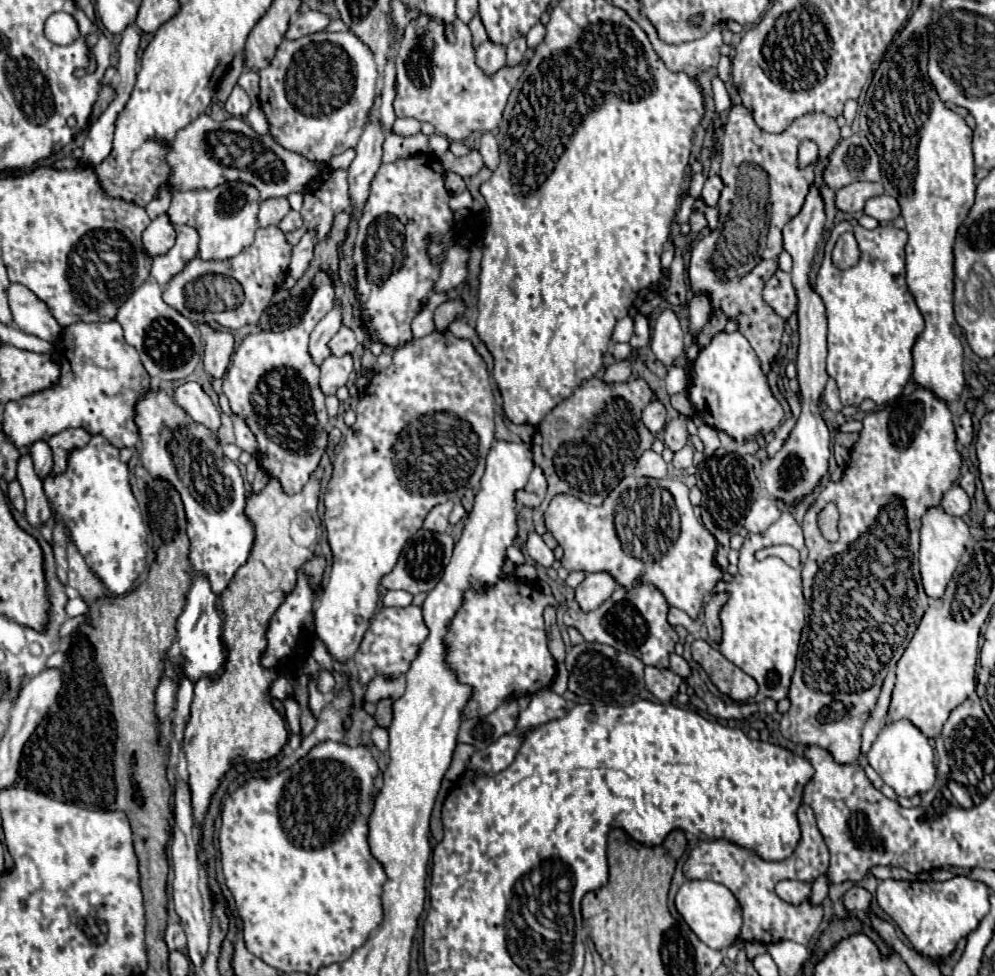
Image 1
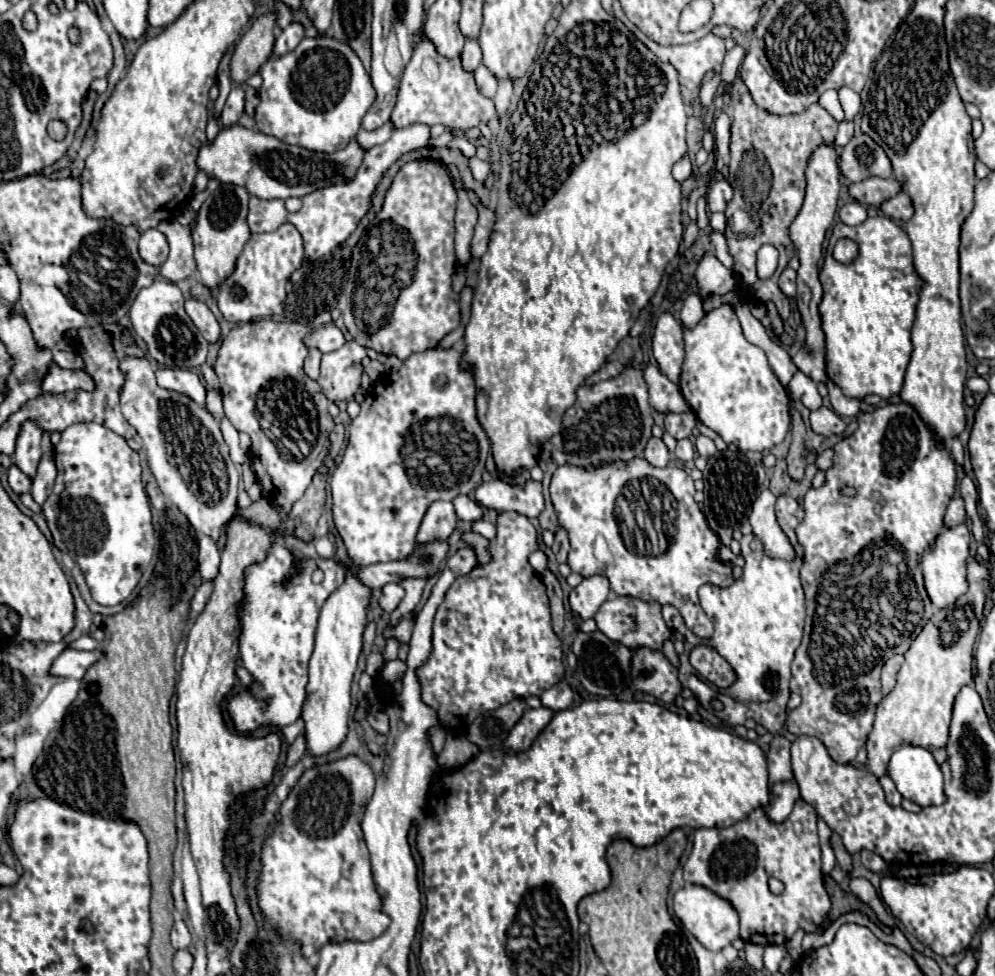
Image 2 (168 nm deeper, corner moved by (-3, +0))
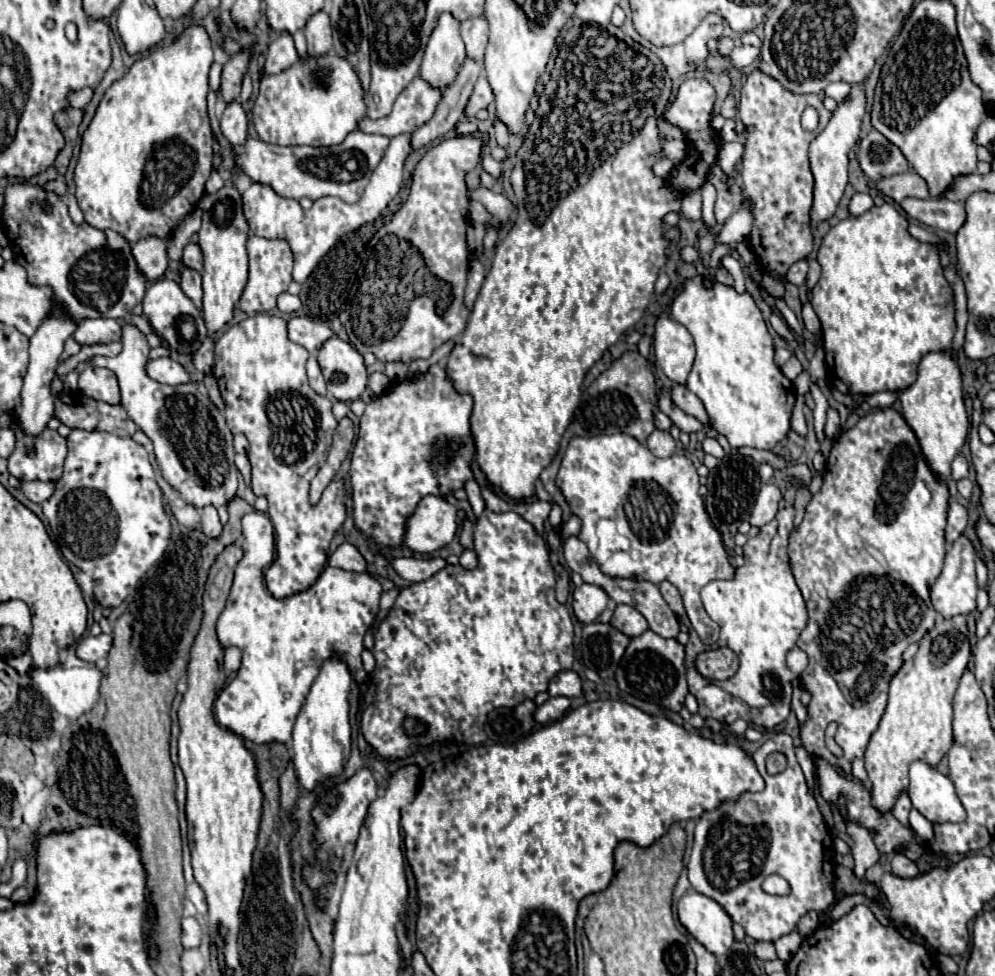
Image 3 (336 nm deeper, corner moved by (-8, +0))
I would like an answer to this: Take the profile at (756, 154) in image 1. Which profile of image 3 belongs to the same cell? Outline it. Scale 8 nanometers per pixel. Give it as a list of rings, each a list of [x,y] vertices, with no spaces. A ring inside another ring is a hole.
[[[753,71],[741,87],[739,117],[745,127],[753,127],[753,131],[747,133],[741,157],[741,199],[751,201],[753,213],[749,247],[765,271],[777,281],[785,281],[787,269],[799,259],[805,259],[813,249],[809,225],[813,175],[809,169],[807,147],[827,127],[831,115],[833,113],[825,109],[817,95],[789,93],[761,71]],[[807,105],[815,107],[819,113],[819,127],[815,131],[805,131],[801,127],[801,115]]]

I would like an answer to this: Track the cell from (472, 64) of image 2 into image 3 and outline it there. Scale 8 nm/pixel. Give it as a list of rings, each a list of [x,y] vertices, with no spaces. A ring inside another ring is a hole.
[[[469,57],[465,59],[461,71],[457,73],[457,79],[447,87],[435,111],[435,117],[411,135],[413,147],[425,147],[435,139],[443,137],[443,133],[449,133],[457,125],[457,121],[463,117],[465,103],[473,93],[475,81],[481,75],[481,71],[483,71],[483,63],[477,63],[475,59],[469,59]]]

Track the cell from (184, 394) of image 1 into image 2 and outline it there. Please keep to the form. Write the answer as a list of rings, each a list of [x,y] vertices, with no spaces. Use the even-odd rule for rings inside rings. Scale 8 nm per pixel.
[[[166,367],[166,369],[156,371],[156,379],[158,379],[160,387],[172,389],[172,391],[178,391],[178,393],[186,393],[196,403],[204,405],[206,389],[202,387],[202,383],[200,383],[196,373],[192,373],[188,369],[168,369]]]

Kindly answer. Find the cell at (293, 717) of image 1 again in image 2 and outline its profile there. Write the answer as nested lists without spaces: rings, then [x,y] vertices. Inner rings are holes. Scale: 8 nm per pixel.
[[[274,537],[266,559],[260,563],[252,563],[244,569],[244,597],[240,601],[240,639],[238,639],[238,657],[242,665],[252,675],[252,685],[232,695],[226,701],[228,717],[234,723],[234,729],[240,733],[256,731],[262,725],[270,725],[276,729],[282,729],[294,721],[298,721],[304,699],[306,699],[306,683],[308,683],[308,661],[314,649],[314,633],[316,633],[316,621],[320,615],[320,609],[324,601],[346,581],[346,571],[334,561],[334,559],[306,559],[296,563],[292,553],[282,545],[282,539]],[[320,569],[324,573],[324,579],[320,583],[312,581],[312,573]]]

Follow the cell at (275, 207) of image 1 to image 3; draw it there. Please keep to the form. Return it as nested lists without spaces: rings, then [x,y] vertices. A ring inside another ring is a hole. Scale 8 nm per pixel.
[[[397,135],[391,139],[381,163],[371,175],[369,185],[365,187],[365,193],[357,203],[345,203],[343,199],[337,197],[321,197],[313,203],[311,209],[303,209],[297,201],[279,197],[271,187],[253,183],[245,193],[243,193],[243,211],[245,219],[251,227],[251,233],[267,239],[285,239],[291,245],[291,251],[295,255],[295,267],[293,267],[293,279],[297,283],[303,283],[311,271],[317,267],[321,257],[337,243],[339,237],[357,231],[365,223],[371,223],[379,217],[379,213],[387,207],[387,203],[399,193],[401,189],[401,171],[403,171],[403,161],[411,153],[411,143],[409,135]]]

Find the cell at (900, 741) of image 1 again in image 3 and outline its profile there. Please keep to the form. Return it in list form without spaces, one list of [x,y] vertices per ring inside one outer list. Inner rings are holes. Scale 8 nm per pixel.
[[[921,759],[909,767],[907,793],[913,807],[931,823],[965,819],[965,809],[955,793],[953,781]]]

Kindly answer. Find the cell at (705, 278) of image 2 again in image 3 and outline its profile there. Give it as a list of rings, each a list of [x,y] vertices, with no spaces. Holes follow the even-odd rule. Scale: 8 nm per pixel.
[[[741,203],[741,207],[727,219],[727,223],[721,227],[719,235],[717,235],[717,245],[735,245],[737,241],[743,241],[743,235],[749,235],[751,231],[751,211],[749,211],[751,203]]]

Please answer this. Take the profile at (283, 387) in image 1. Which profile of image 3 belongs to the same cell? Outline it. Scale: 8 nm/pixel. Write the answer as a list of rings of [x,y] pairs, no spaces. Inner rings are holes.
[[[253,315],[233,327],[229,327],[215,345],[215,375],[219,391],[225,401],[225,419],[231,433],[243,433],[249,439],[247,457],[253,469],[253,491],[257,497],[269,501],[269,517],[275,527],[277,557],[265,571],[267,589],[275,597],[289,597],[305,591],[315,583],[323,567],[327,565],[327,549],[335,531],[347,517],[344,481],[334,479],[321,497],[321,505],[309,505],[309,483],[325,463],[325,453],[331,445],[331,435],[337,427],[337,419],[331,413],[331,401],[317,395],[309,387],[305,375],[305,361],[309,353],[305,347],[293,343],[287,335],[287,321],[277,315]]]

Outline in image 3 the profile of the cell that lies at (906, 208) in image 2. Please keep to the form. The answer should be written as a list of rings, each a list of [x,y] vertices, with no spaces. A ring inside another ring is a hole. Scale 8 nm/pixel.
[[[903,199],[901,209],[919,223],[947,233],[955,233],[965,221],[963,205],[949,199]]]

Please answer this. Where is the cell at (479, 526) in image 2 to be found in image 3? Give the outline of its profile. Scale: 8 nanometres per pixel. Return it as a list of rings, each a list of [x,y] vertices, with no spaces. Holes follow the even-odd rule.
[[[472,479],[471,481],[467,482],[464,489],[467,493],[467,498],[472,507],[474,515],[476,518],[478,518],[485,510],[485,502],[481,497],[480,486],[474,479]]]

